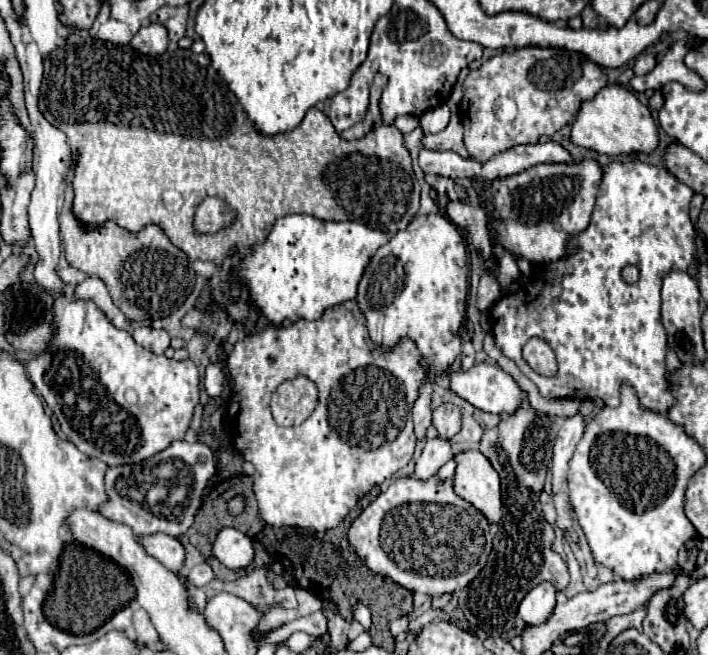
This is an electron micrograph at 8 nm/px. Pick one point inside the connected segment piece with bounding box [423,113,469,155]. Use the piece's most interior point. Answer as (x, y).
(451, 138)

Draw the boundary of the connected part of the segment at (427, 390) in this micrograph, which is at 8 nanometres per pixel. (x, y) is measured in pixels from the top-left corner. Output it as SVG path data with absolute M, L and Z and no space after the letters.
M427 379L425 385L419 389L419 399L413 405L413 425L415 437L425 439L427 429L431 427L431 381Z

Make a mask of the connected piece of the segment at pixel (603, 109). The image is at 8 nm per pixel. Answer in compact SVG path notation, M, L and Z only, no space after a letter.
M609 85L601 89L591 101L583 103L577 119L571 125L571 141L609 157L653 153L659 145L659 131L649 107L643 105L633 91L627 91L619 85Z

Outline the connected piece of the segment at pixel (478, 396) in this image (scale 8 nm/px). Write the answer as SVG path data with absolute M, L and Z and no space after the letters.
M479 363L475 367L471 367L469 371L457 371L451 373L451 389L463 397L465 401L469 401L473 407L487 411L487 413L505 413L505 415L513 415L527 399L525 391L515 383L515 379L505 373L499 365L489 365L489 363Z

